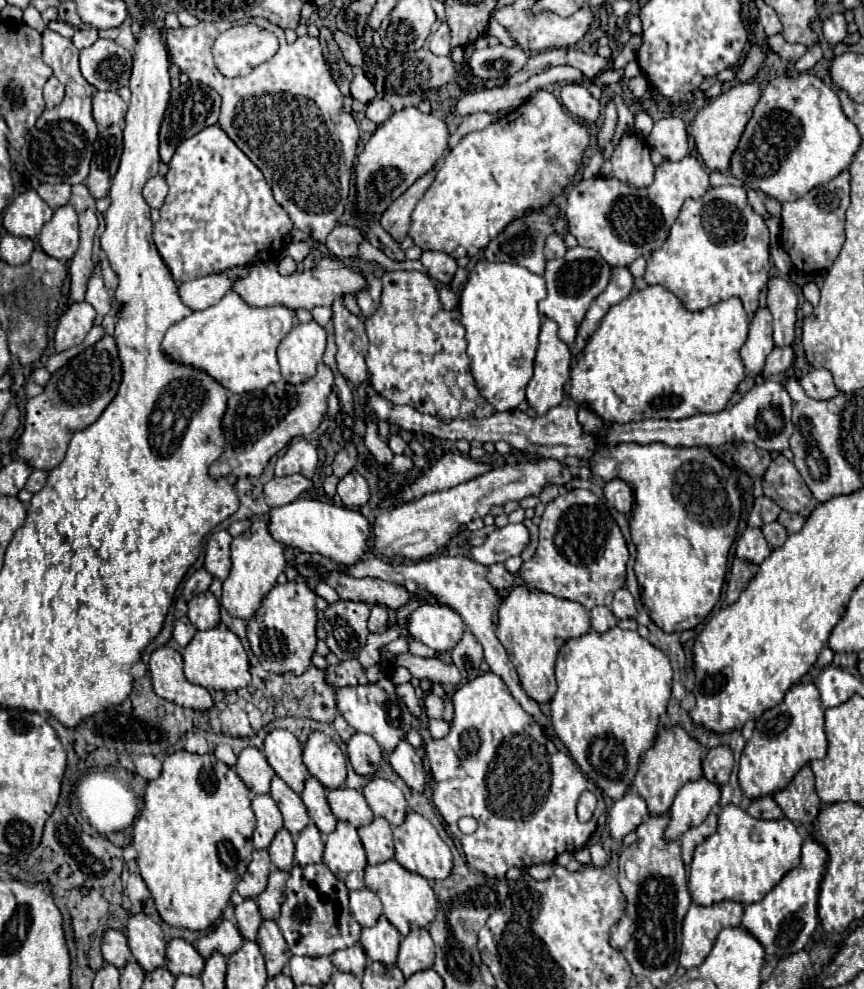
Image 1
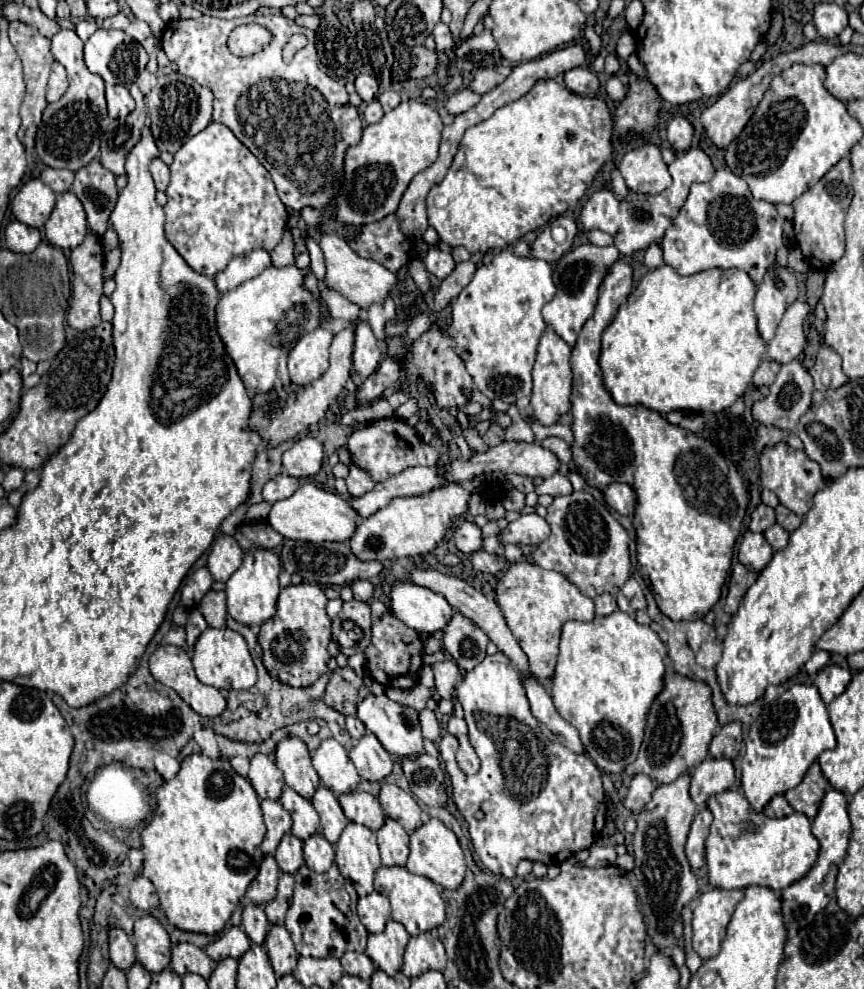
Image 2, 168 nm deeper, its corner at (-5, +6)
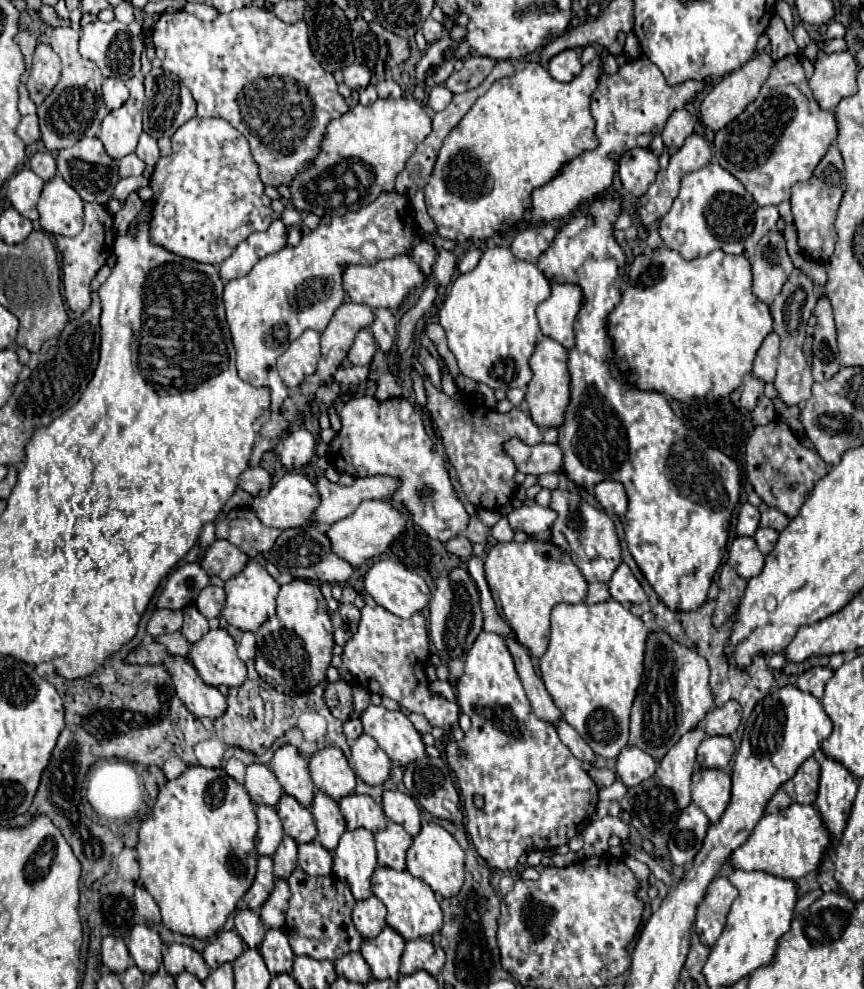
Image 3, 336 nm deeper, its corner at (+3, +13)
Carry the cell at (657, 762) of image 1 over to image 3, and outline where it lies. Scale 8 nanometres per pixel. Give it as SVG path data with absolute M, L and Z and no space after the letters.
M658 630L652 632L646 644L646 658L644 658L644 674L642 674L642 682L632 706L632 714L630 714L630 744L648 752L656 762L660 762L664 758L664 754L692 728L698 728L700 722L704 720L704 716L708 714L708 710L712 708L714 698L708 686L708 662L698 656L696 652L688 650L686 646L674 642L666 632Z

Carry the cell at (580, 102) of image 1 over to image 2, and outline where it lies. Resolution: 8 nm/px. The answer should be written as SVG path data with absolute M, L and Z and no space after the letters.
M580 67L566 71L564 83L570 91L574 91L578 95L596 95L598 87L600 87L596 73L590 71L590 69L580 69Z

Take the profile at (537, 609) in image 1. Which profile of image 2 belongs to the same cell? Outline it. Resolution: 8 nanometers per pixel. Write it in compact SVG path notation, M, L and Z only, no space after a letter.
M530 561L512 563L502 573L495 593L504 619L510 631L520 641L520 647L528 655L532 675L538 679L548 679L554 675L562 625L570 619L576 621L594 619L594 601L586 597L566 575L558 571L546 571Z

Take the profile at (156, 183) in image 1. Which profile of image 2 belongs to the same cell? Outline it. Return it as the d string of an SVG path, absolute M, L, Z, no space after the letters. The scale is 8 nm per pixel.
M154 157L150 161L150 173L154 177L154 183L156 183L156 189L158 191L166 191L168 183L170 183L170 169L168 165L160 159L160 157Z

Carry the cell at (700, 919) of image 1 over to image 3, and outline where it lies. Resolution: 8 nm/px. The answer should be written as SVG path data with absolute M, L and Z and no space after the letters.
M718 876L710 882L702 902L696 908L696 922L694 922L694 930L704 946L712 946L722 934L726 916L736 896L738 888L728 878Z

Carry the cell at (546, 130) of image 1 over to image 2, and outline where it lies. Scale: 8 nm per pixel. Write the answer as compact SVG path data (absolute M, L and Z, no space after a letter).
M540 79L518 101L498 107L492 117L464 133L446 177L428 193L428 223L450 247L462 245L470 253L506 249L526 233L578 205L600 167L612 157L610 137L612 117L602 97L574 95L554 79Z

